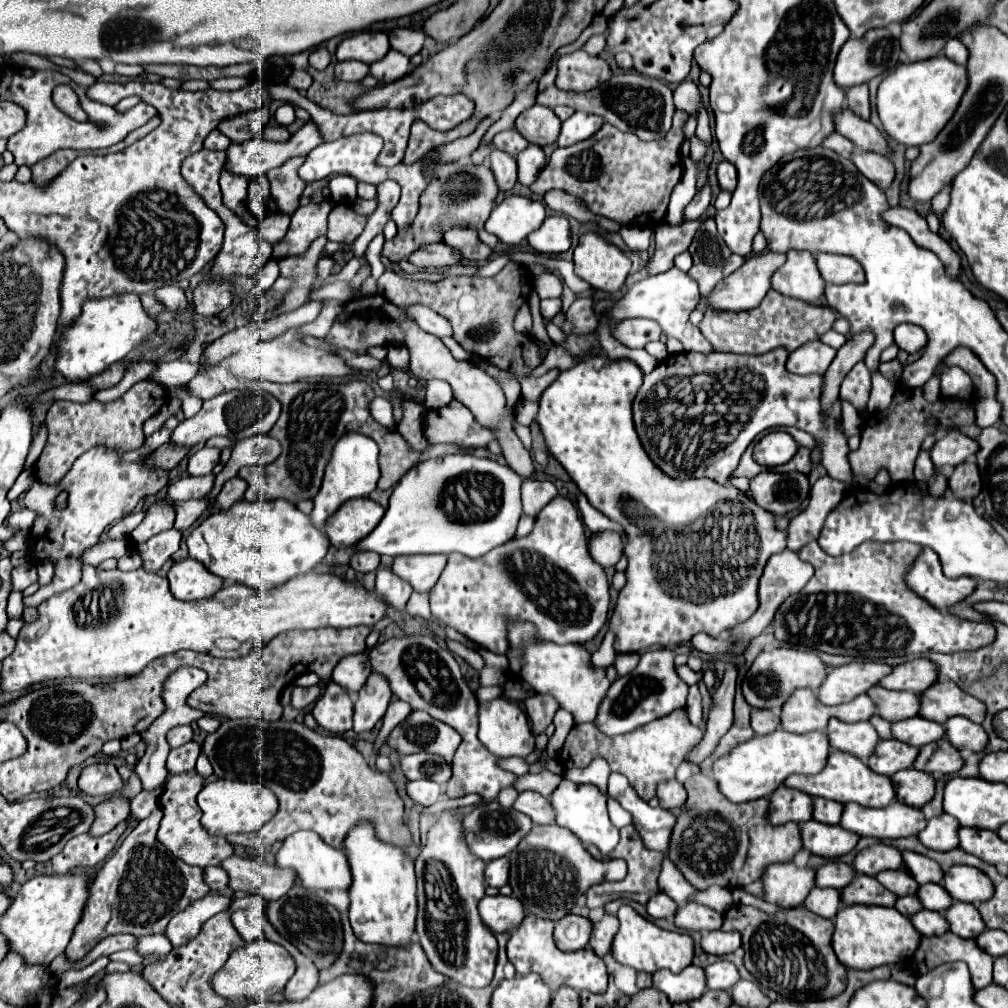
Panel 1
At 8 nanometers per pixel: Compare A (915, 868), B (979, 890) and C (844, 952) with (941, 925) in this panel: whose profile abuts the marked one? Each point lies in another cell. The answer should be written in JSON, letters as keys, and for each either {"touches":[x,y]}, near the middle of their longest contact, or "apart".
{"A":"apart","B":"apart","C":{"touches":[915,927]}}

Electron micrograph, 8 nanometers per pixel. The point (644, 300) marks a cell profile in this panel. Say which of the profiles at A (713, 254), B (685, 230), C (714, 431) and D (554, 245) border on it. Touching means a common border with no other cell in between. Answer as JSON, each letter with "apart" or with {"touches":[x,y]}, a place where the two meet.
{"A":{"touches":[696,283]},"B":{"touches":[661,272]},"C":{"touches":[696,351]},"D":"apart"}

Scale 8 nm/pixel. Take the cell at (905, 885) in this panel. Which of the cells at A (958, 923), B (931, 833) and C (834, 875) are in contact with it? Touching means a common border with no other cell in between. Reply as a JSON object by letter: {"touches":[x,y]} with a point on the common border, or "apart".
{"A":"apart","B":"apart","C":"apart"}

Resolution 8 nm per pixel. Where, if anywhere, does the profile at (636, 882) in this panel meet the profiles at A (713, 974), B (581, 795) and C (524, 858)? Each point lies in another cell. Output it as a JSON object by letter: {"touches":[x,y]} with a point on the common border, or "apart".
{"A":"apart","B":{"touches":[602,851]},"C":{"touches":[604,859]}}

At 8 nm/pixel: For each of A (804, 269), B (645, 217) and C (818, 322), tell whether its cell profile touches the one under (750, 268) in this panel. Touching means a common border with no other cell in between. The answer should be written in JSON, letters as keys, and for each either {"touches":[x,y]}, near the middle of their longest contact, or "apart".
{"A":{"touches":[777,268]},"B":"apart","C":{"touches":[739,310]}}

